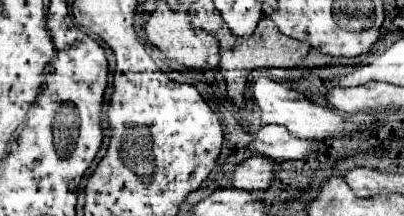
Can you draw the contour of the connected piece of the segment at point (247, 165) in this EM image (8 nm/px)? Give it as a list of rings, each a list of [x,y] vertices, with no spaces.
[[[261,155],[251,157],[235,169],[231,185],[237,189],[247,189],[247,191],[265,191],[275,179],[277,165],[279,165],[277,161],[263,159]]]

